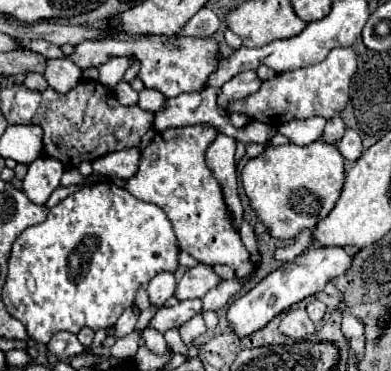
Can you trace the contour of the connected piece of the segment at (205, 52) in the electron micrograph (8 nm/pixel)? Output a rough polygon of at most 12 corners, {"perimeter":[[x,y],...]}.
{"perimeter":[[196,37],[78,43],[80,69],[132,55],[146,87],[166,97],[200,91],[218,45]]}

